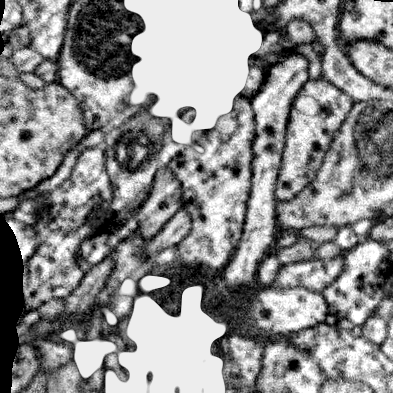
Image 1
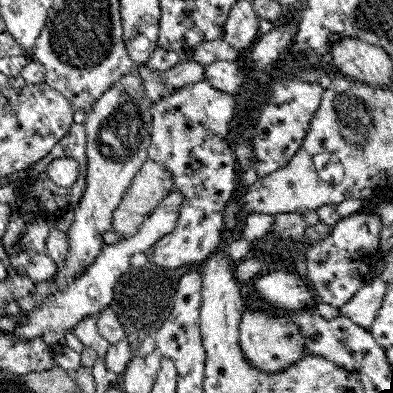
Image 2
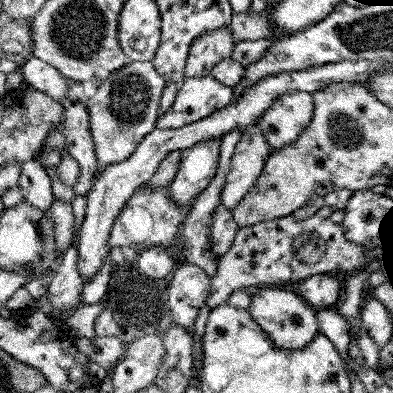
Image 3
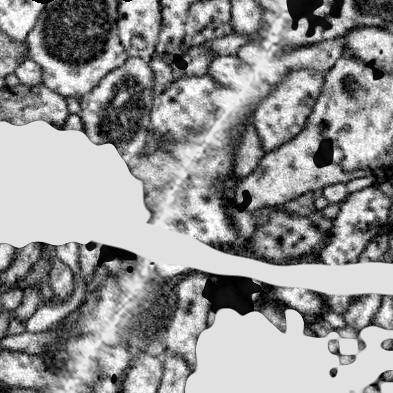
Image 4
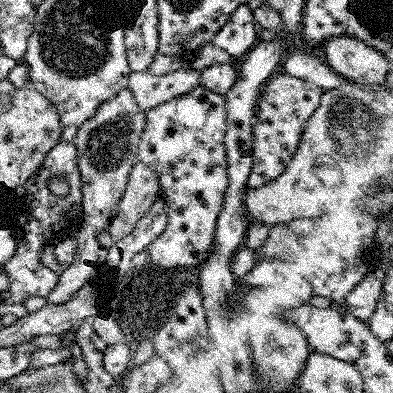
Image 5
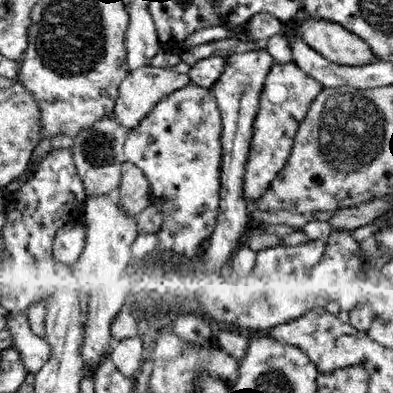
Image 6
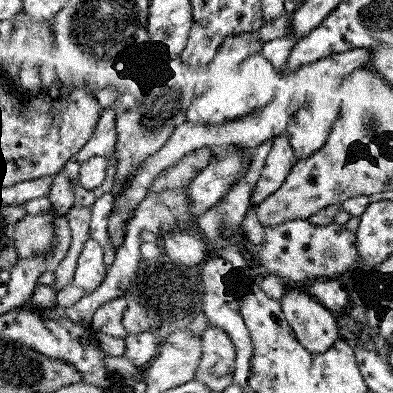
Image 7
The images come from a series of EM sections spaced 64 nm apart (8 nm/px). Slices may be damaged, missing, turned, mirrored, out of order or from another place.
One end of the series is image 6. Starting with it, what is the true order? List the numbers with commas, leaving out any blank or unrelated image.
6, 1, 5, 2, 4, 7, 3

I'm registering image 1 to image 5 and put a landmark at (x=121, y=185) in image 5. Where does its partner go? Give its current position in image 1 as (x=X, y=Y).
(x=149, y=186)

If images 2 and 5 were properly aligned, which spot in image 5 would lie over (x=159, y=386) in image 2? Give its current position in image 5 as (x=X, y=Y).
(x=163, y=391)

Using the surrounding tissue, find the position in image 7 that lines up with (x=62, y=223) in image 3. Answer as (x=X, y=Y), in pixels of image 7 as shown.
(x=85, y=217)

